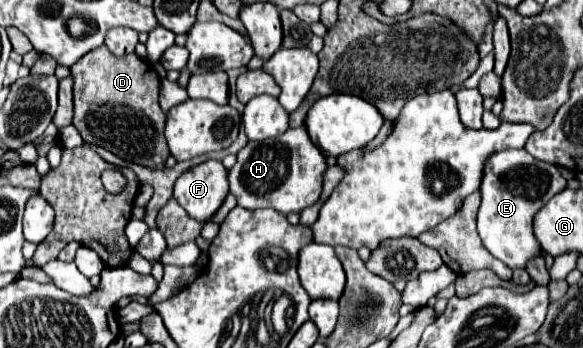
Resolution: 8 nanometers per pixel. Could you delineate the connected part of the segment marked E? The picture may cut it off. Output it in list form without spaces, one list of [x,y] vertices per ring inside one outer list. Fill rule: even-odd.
[[[504,150],[488,156],[480,182],[482,202],[478,208],[478,234],[492,256],[510,268],[526,268],[528,258],[540,254],[540,244],[532,234],[534,214],[558,192],[566,188],[566,180],[558,166],[536,160],[526,150]]]

